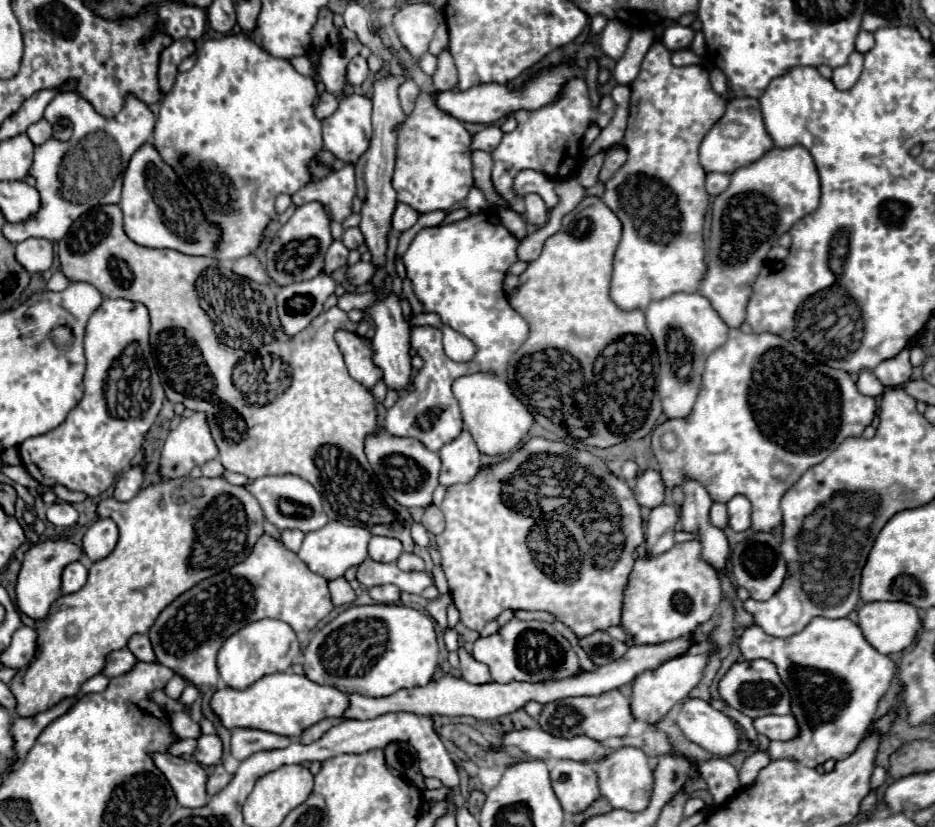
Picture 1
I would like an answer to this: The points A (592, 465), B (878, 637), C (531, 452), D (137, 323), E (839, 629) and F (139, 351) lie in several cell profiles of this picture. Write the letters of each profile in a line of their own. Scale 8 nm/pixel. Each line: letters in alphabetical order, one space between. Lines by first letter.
A C
B
D F
E

